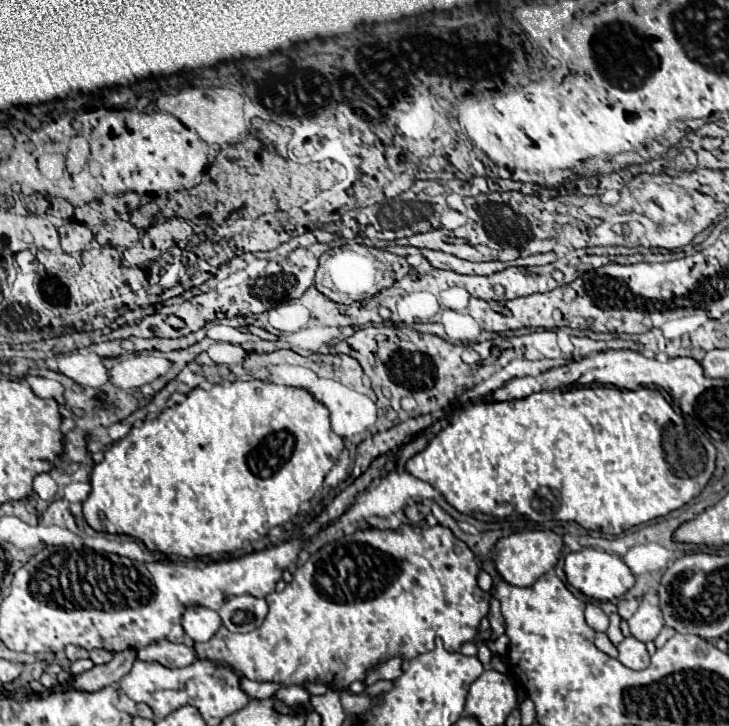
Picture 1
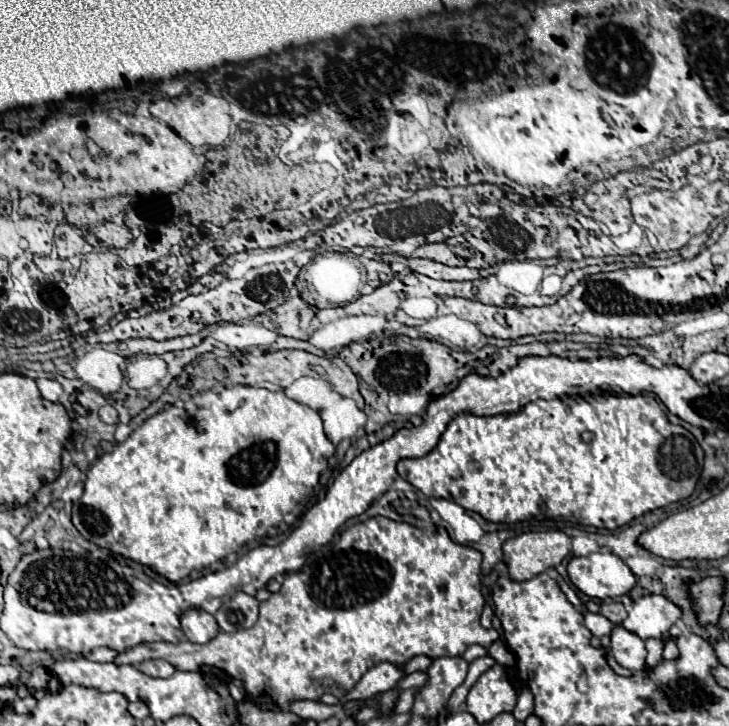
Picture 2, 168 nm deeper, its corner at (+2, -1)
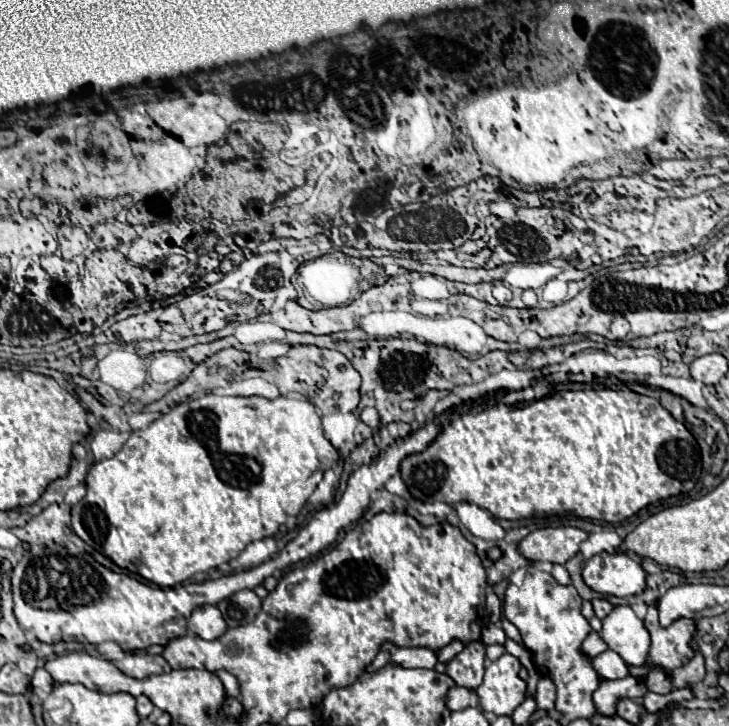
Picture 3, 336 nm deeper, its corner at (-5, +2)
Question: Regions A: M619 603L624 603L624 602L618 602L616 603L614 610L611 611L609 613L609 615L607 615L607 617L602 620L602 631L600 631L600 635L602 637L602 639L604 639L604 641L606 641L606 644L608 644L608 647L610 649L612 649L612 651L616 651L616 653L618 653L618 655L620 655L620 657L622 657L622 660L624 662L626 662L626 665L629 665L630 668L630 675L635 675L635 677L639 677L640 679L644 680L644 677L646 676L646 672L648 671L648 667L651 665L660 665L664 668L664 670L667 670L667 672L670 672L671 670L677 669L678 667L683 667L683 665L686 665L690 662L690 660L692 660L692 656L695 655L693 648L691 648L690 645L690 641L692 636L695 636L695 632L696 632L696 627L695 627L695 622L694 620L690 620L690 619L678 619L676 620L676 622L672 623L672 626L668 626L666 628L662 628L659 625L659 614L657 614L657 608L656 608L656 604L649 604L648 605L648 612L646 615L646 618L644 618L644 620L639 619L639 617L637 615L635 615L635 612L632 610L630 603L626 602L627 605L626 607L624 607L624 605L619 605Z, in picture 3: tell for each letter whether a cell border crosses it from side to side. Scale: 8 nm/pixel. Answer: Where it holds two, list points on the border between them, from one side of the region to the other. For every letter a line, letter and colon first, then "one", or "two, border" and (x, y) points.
A: two, border (643, 620), (650, 638), (647, 657), (641, 666), (629, 667)

